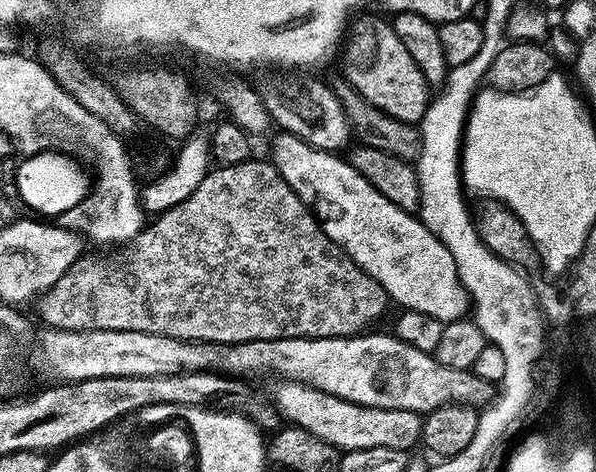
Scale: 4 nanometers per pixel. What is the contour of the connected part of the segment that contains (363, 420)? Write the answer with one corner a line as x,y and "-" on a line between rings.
304,382
278,383
275,390
273,405
284,419
287,418
292,427
309,432
325,444
333,444
340,452
353,450
372,450
385,448
386,450
411,451
413,446
420,445
423,436
424,419
413,412
400,410
382,410
381,408
365,408
352,402
341,400
337,396
329,396

